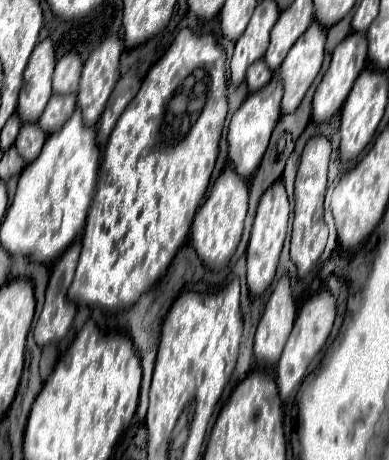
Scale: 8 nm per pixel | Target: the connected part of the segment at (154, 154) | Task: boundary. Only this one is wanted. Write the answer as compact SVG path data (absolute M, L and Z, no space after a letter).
M182 29L168 51L148 71L138 95L124 109L108 139L98 189L86 219L80 261L68 289L70 301L132 307L132 303L166 273L190 231L216 163L218 141L228 111L224 63L224 49L214 35L196 35L192 29Z

